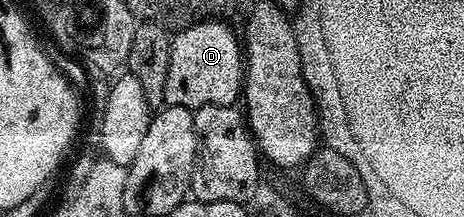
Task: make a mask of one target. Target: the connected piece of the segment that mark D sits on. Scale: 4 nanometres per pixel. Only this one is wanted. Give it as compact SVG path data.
M207 17L202 21L191 21L183 31L174 32L169 53L169 77L165 77L164 104L168 107L190 107L198 109L205 105L238 104L241 99L245 78L245 55L241 50L241 39L226 27L226 22L215 17Z

